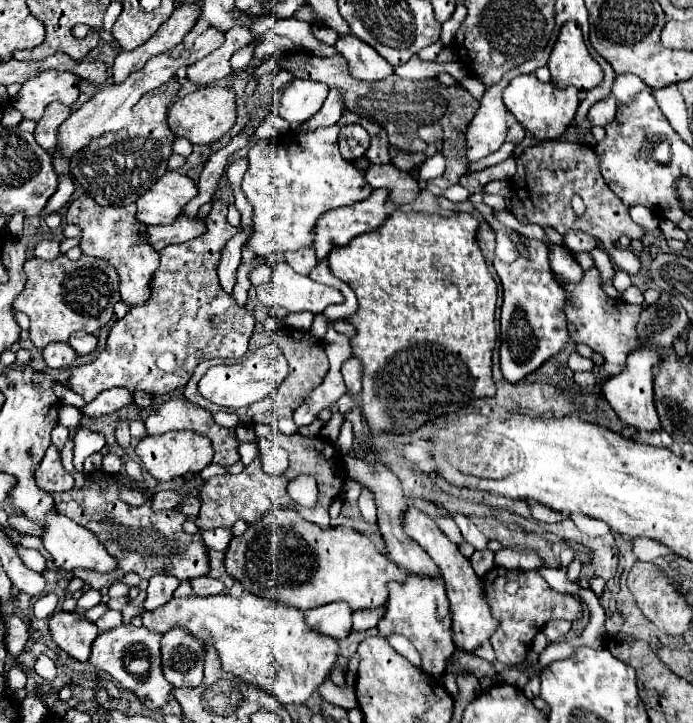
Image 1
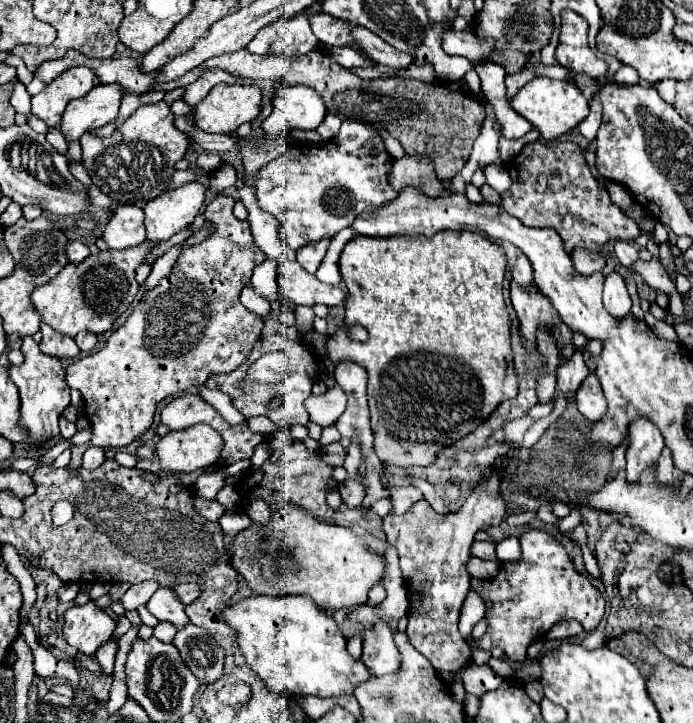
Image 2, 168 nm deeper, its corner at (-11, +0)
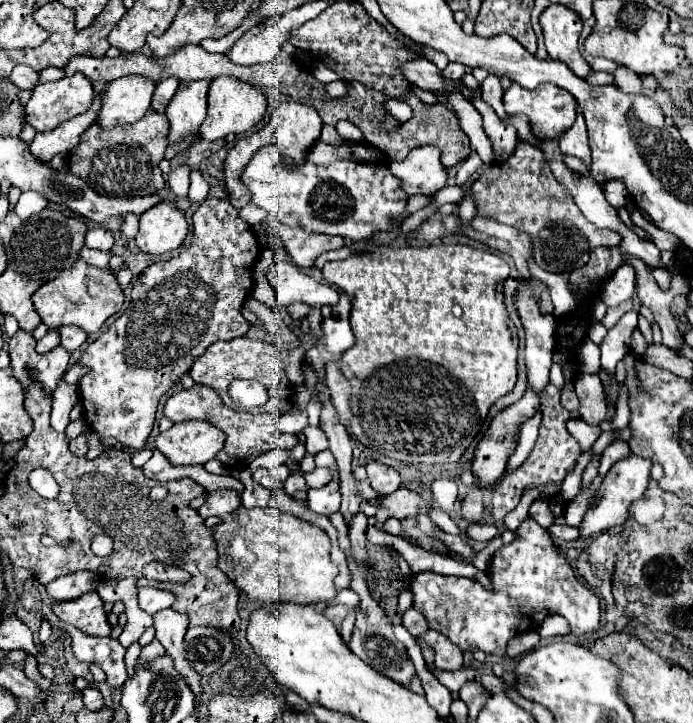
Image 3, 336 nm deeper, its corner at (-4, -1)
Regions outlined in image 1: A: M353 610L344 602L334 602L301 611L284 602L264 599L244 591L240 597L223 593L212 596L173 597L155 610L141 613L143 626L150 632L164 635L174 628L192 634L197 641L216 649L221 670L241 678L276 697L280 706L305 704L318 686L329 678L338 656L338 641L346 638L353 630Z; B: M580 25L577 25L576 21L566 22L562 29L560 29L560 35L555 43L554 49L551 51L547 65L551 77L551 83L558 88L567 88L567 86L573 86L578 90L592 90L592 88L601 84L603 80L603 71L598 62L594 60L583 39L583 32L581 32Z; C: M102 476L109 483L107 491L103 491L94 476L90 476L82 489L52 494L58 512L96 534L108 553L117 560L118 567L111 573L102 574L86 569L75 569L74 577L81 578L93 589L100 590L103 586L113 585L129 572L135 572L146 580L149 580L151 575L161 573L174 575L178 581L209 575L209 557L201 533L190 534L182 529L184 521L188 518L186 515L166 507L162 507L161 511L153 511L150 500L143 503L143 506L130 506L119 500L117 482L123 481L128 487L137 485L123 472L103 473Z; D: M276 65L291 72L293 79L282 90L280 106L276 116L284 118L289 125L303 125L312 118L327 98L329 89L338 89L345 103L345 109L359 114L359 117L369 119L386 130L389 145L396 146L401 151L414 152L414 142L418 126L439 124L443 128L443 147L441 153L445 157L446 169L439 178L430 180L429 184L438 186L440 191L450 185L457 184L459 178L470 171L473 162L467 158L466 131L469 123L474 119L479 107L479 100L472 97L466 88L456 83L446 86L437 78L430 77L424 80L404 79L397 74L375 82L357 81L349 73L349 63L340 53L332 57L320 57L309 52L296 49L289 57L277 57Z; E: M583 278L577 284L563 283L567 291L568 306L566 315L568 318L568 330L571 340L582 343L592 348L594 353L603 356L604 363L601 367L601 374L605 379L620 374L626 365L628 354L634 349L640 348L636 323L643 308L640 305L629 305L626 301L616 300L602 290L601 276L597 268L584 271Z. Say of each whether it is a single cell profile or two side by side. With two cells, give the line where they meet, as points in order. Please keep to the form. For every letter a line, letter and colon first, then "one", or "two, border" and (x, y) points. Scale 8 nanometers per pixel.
A: two, border (303, 611), (303, 618), (310, 629), (324, 635), (330, 635), (336, 640)
B: one
C: one
D: two, border (295, 78), (301, 77), (317, 80), (329, 88)
E: one

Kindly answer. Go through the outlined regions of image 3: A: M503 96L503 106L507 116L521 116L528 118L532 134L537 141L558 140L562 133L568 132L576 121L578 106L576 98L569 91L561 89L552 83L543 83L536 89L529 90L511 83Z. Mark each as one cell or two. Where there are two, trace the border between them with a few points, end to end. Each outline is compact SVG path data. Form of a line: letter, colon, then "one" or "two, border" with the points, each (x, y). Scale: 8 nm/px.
A: one

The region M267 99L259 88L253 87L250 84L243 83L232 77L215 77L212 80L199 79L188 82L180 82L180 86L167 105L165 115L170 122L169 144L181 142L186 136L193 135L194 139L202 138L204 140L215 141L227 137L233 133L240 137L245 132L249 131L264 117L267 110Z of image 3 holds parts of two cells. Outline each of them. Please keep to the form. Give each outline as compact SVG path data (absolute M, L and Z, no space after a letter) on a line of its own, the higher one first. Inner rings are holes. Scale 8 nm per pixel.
M215 77L207 93L207 114L199 128L199 138L215 141L233 133L240 137L264 117L267 99L259 88L232 77Z
M209 79L180 82L165 110L170 122L169 144L181 142L188 135L199 138L199 128L207 114L210 82Z

